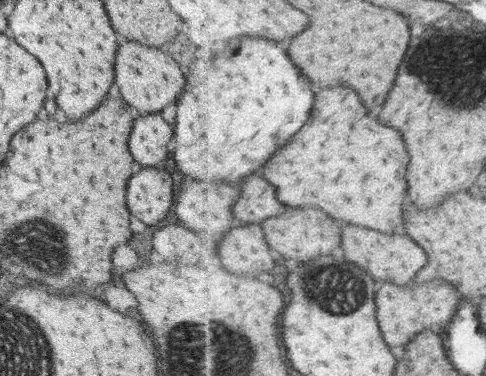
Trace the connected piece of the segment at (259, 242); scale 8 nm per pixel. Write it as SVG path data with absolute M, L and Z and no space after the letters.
M244 224L228 232L220 256L236 274L268 274L276 266L277 254L261 224Z

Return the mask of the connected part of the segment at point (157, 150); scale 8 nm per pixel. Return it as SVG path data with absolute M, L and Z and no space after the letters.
M150 114L134 122L128 146L140 166L156 166L166 160L168 149L173 147L173 131L160 114Z

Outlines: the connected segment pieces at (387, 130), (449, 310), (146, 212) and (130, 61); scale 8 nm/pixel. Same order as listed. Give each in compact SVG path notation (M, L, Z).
M328 88L320 92L316 114L312 114L312 122L300 132L302 136L294 138L290 146L280 150L280 154L264 166L266 179L276 184L280 200L294 208L322 208L350 224L394 234L404 224L404 204L410 190L406 174L412 156L400 130L384 126L378 120L368 120L368 116L368 108L354 88Z
M433 280L406 286L400 286L395 282L381 283L376 292L376 304L378 304L378 324L382 328L384 340L388 342L388 346L396 350L398 346L403 346L406 350L406 346L422 330L434 328L438 332L446 331L448 324L458 314L460 302L462 302L462 294L454 288L454 284L448 284L446 280L442 284L440 280L436 282Z
M142 168L128 182L128 210L140 222L160 224L174 200L172 177L158 168Z
M124 42L116 52L116 82L122 100L136 108L140 116L150 112L160 112L162 108L177 104L179 96L187 84L186 71L180 64L156 48L142 46L138 42Z

